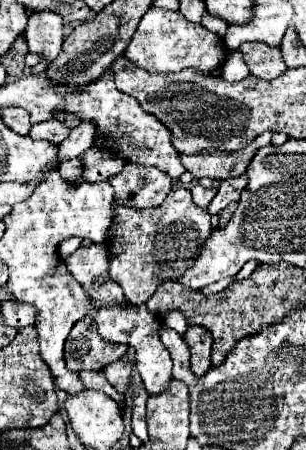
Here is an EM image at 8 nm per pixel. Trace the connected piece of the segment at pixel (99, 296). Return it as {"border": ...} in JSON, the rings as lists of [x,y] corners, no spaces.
{"border":[[[94,243],[88,247],[78,247],[72,255],[64,259],[68,271],[78,283],[82,283],[88,297],[92,299],[92,305],[96,307],[126,303],[122,289],[108,275],[108,257],[108,247],[104,243]]]}

